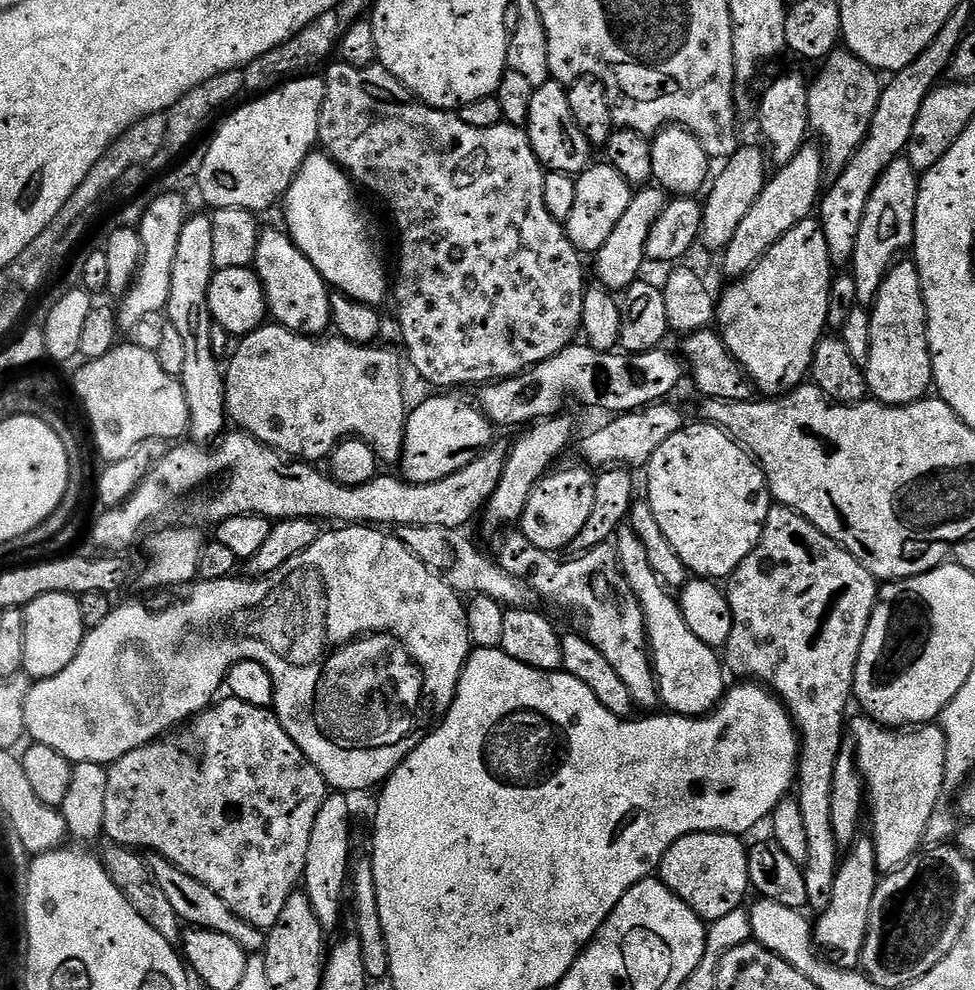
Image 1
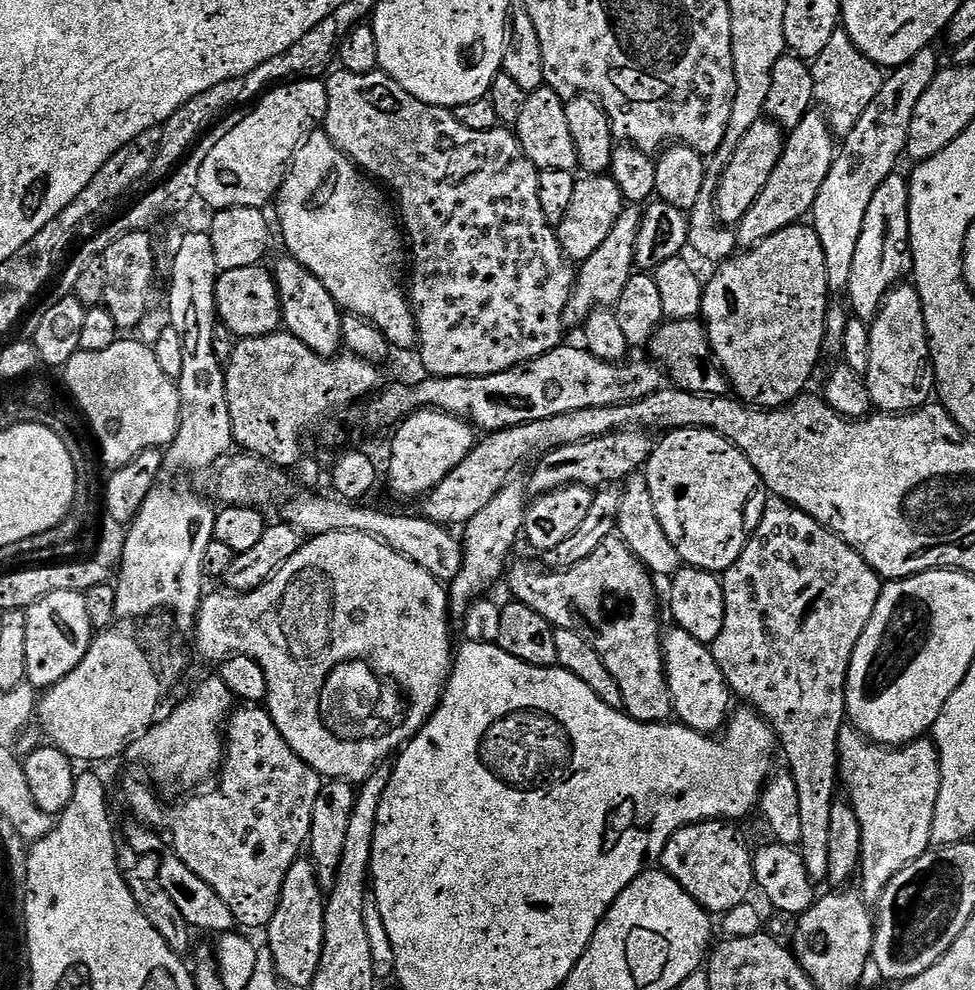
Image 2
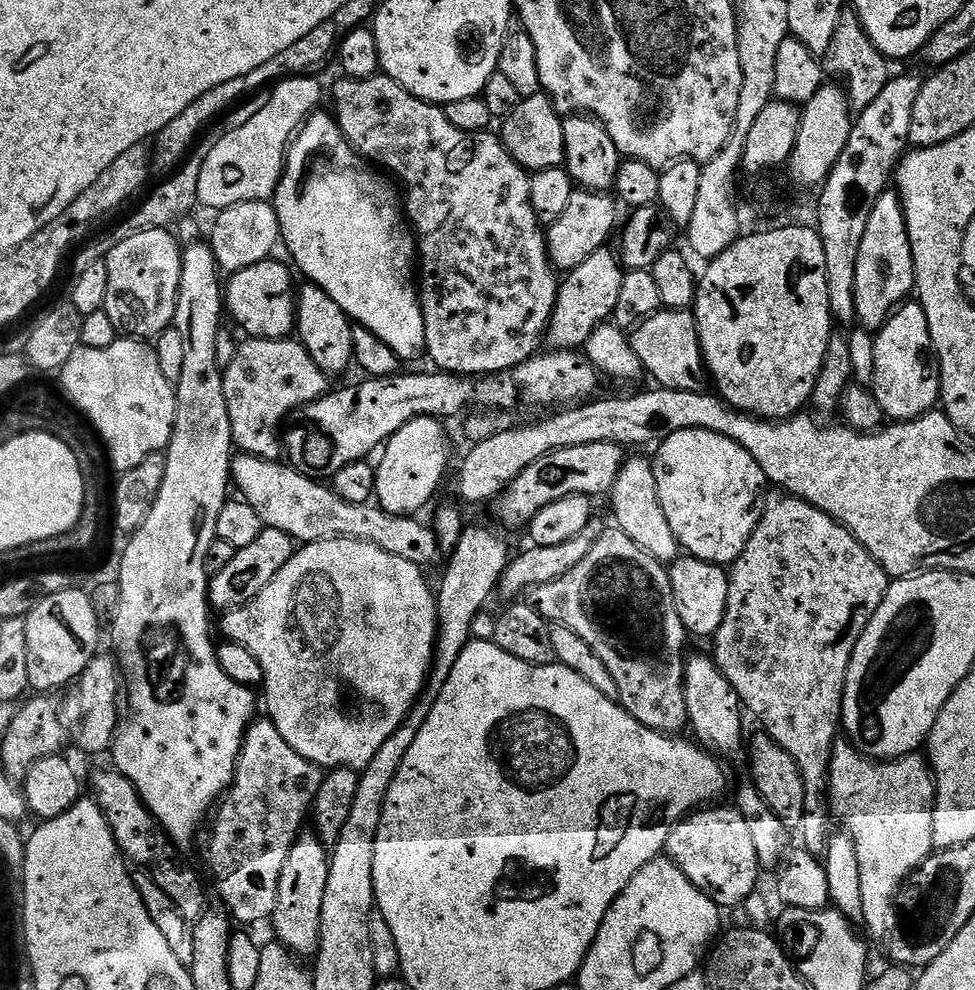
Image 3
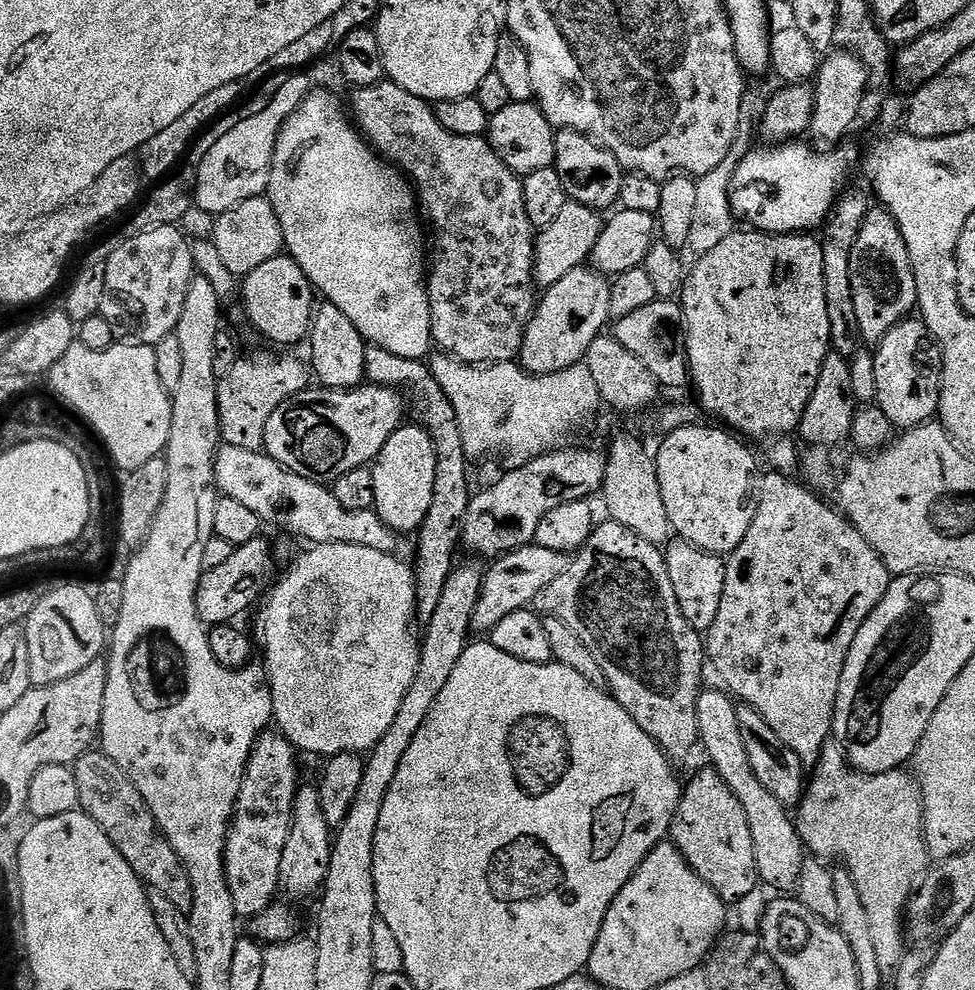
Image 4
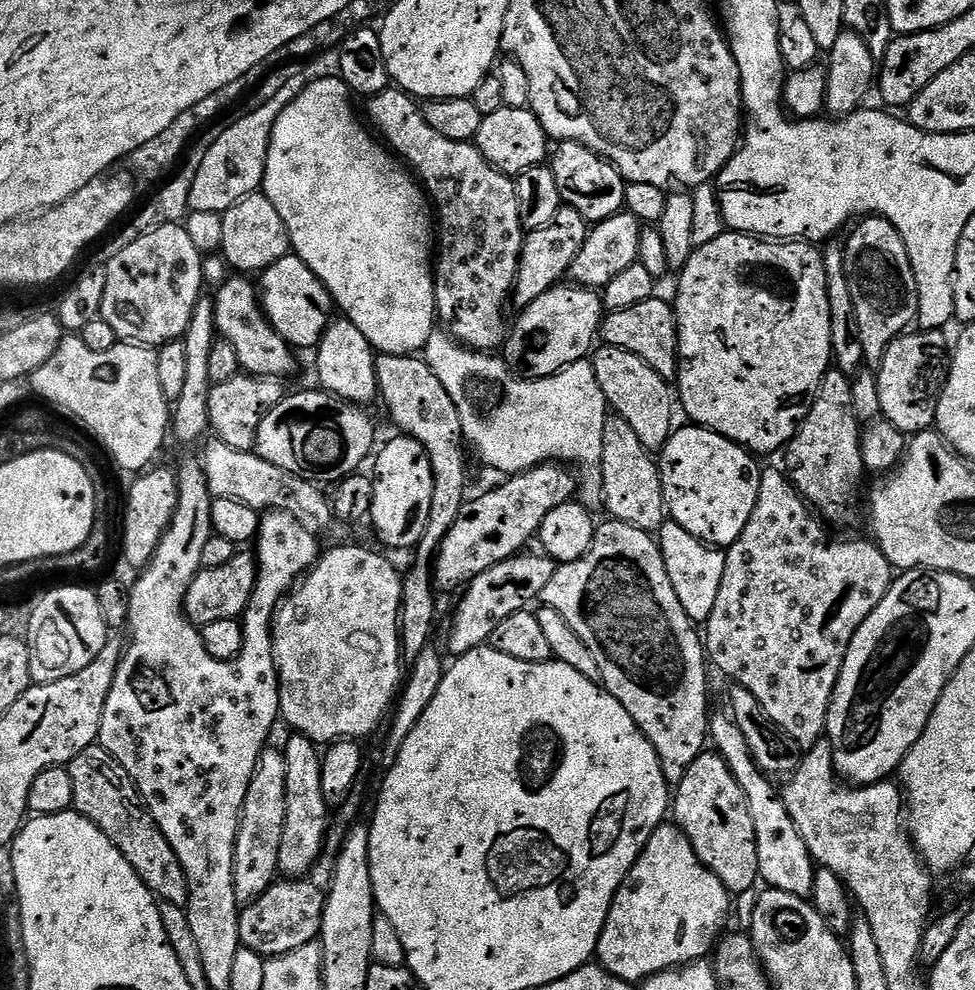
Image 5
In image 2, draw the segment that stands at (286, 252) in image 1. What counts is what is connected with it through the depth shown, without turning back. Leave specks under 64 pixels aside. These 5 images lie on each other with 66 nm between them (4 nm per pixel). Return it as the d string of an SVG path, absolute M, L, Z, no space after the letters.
M284 254L274 267L276 277L276 289L280 292L280 318L283 327L302 346L314 350L314 354L327 356L329 358L337 355L341 351L344 339L342 338L342 318L345 313L339 304L334 302L330 290L306 270L294 259L293 256Z

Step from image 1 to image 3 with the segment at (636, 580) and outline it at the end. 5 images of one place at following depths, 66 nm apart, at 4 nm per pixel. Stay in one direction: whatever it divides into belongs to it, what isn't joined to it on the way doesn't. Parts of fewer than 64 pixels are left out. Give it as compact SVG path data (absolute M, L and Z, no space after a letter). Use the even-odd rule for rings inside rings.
M711 655L687 657L684 665L684 693L686 694L686 714L691 735L707 751L717 757L732 756L746 744L744 736L744 716L742 705L734 686L718 670ZM741 712L741 713L740 713ZM744 715L744 716L743 716ZM696 736L697 737L696 737Z

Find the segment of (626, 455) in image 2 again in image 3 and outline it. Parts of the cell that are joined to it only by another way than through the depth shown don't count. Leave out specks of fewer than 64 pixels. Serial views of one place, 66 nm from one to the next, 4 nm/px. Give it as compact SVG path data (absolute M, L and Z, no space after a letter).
M594 442L591 446L570 446L566 450L554 450L538 462L526 466L514 482L496 497L491 505L492 512L500 519L499 527L527 529L532 519L546 506L571 496L590 496L611 493L614 478L618 478L618 470L622 470L626 452L621 445L610 442Z

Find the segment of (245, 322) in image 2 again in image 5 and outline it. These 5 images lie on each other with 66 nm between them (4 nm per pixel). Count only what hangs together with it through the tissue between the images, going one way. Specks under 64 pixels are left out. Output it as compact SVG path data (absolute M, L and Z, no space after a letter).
M294 254L283 256L264 269L258 280L258 295L260 305L274 330L278 330L280 337L296 350L315 349L334 316L332 295L314 274L314 270L310 270L310 266L306 266L306 262Z

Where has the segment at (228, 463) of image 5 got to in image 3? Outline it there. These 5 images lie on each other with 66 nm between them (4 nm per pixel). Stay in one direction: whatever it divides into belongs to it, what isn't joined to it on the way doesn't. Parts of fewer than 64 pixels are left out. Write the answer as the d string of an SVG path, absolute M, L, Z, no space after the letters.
M233 455L231 483L244 501L258 510L265 528L282 530L301 545L319 540L361 540L421 566L434 563L438 557L436 535L425 521L423 524L416 516L395 516L372 502L342 502L327 483L311 480L287 463Z

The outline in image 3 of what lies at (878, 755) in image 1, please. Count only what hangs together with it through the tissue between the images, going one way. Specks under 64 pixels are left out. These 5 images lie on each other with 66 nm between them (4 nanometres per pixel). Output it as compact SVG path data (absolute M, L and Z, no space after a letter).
M837 739L836 744L832 747L832 761L828 767L828 791L826 793L830 805L830 812L833 817L836 816L841 820L843 831L849 832L854 842L854 850L858 852L858 867L862 873L862 910L864 918L863 927L868 927L868 932L874 939L883 941L889 935L890 929L894 924L894 905L896 895L900 893L900 888L904 884L904 879L910 875L927 856L931 856L934 851L932 839L934 838L934 814L932 805L936 802L936 782L932 775L932 769L925 757L920 754L902 756L898 760L885 760L877 762L869 757L863 756L859 750L847 739Z

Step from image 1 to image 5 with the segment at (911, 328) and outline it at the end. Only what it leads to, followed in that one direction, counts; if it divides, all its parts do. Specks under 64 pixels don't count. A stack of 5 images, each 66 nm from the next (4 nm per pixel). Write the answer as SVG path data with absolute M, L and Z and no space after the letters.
M912 330L899 336L894 343L889 344L886 354L882 358L876 372L878 382L878 402L880 403L880 416L890 421L899 432L915 434L927 432L936 423L936 411L942 390L948 381L950 367L950 340L944 337L940 330Z

